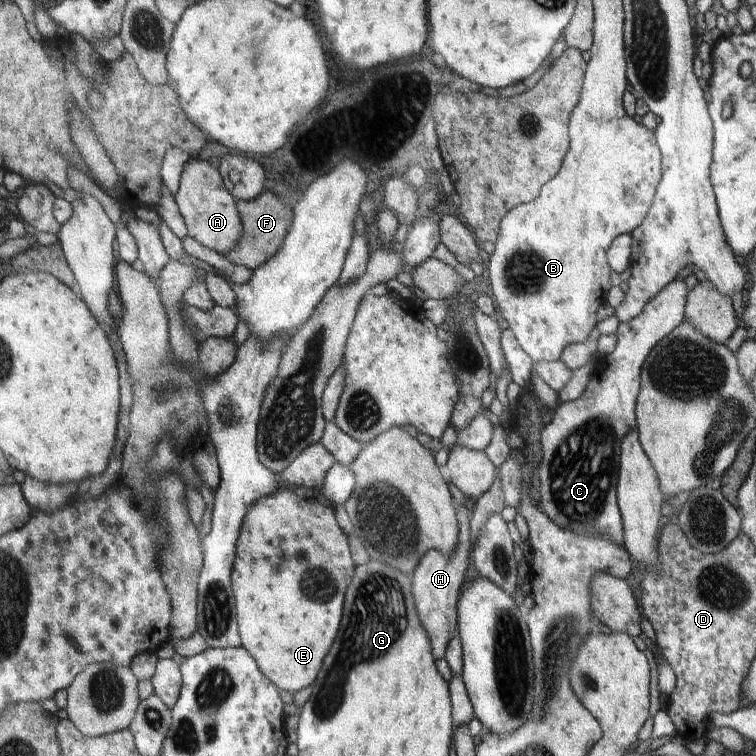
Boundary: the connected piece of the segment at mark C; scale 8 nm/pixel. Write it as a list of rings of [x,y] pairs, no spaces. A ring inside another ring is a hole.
[[[678,278],[673,279],[665,288],[662,288],[649,302],[643,307],[640,315],[637,315],[633,320],[626,323],[619,323],[616,330],[616,343],[614,349],[605,356],[602,356],[596,362],[593,369],[593,373],[590,375],[590,379],[586,384],[585,389],[582,391],[578,399],[574,401],[566,401],[557,405],[554,408],[551,421],[543,428],[539,426],[539,437],[537,444],[541,449],[541,456],[537,467],[537,476],[539,480],[539,508],[541,512],[544,512],[549,520],[552,520],[557,526],[566,528],[567,531],[577,533],[578,535],[603,535],[607,540],[613,541],[616,545],[622,546],[622,524],[618,506],[616,503],[616,480],[618,460],[620,457],[620,442],[621,439],[630,431],[635,429],[634,418],[634,406],[636,403],[636,396],[640,387],[640,368],[645,360],[645,357],[649,354],[650,348],[653,348],[654,344],[657,344],[658,340],[661,340],[664,336],[667,336],[678,324],[681,324],[685,320],[684,316],[684,304],[686,303],[687,287],[685,287],[684,280]]]

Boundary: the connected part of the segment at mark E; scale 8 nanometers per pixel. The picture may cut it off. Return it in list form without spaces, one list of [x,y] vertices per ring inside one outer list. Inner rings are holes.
[[[285,486],[272,495],[261,497],[253,506],[249,507],[246,514],[243,528],[240,532],[240,539],[237,543],[237,554],[234,571],[232,574],[232,587],[236,596],[236,611],[238,612],[239,630],[242,638],[242,645],[248,649],[253,658],[260,665],[261,672],[269,677],[273,684],[281,690],[299,692],[307,686],[315,684],[321,669],[324,667],[325,657],[332,650],[333,642],[341,628],[343,608],[345,608],[345,597],[348,586],[356,573],[356,561],[353,560],[352,548],[348,536],[341,530],[337,518],[335,518],[335,505],[321,492],[321,489],[309,487]]]

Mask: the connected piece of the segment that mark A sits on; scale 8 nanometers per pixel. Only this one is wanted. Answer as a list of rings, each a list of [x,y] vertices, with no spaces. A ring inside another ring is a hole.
[[[191,156],[185,164],[180,189],[175,196],[180,214],[185,219],[188,234],[207,248],[222,255],[233,251],[244,235],[244,222],[241,218],[238,200],[225,186],[220,169],[215,169],[209,162]]]

